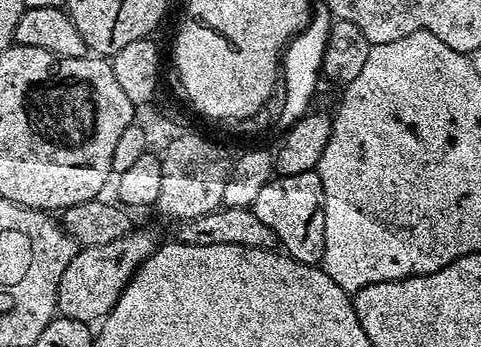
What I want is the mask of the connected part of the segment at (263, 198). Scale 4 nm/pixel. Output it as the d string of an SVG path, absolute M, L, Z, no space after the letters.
M318 170L292 175L276 174L265 189L257 193L253 210L257 221L273 229L276 244L292 259L312 265L322 264L325 253L325 209Z

